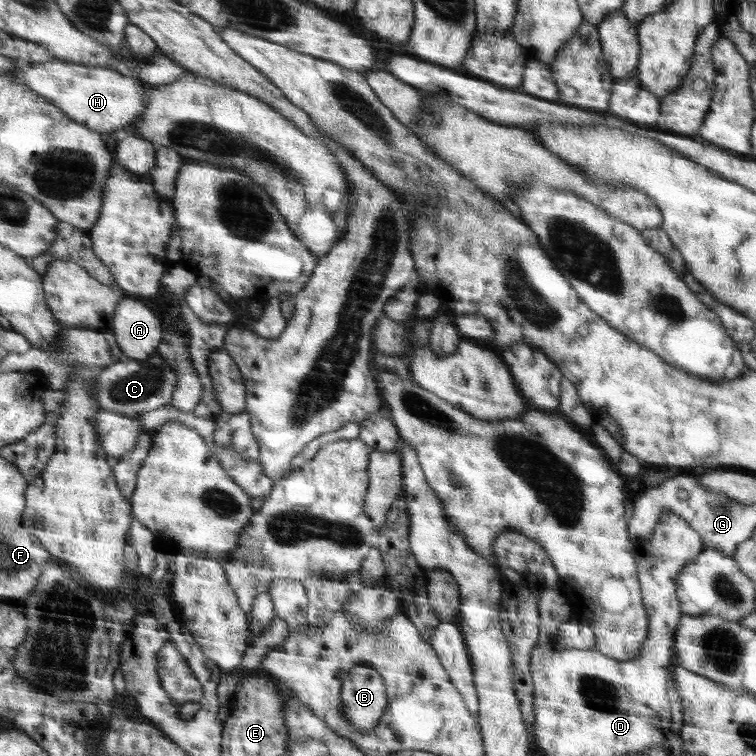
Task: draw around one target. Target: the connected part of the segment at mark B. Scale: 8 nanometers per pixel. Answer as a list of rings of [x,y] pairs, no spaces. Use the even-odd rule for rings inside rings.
[[[354,667],[342,684],[342,705],[346,719],[362,733],[376,727],[389,704],[385,681],[374,667]]]

